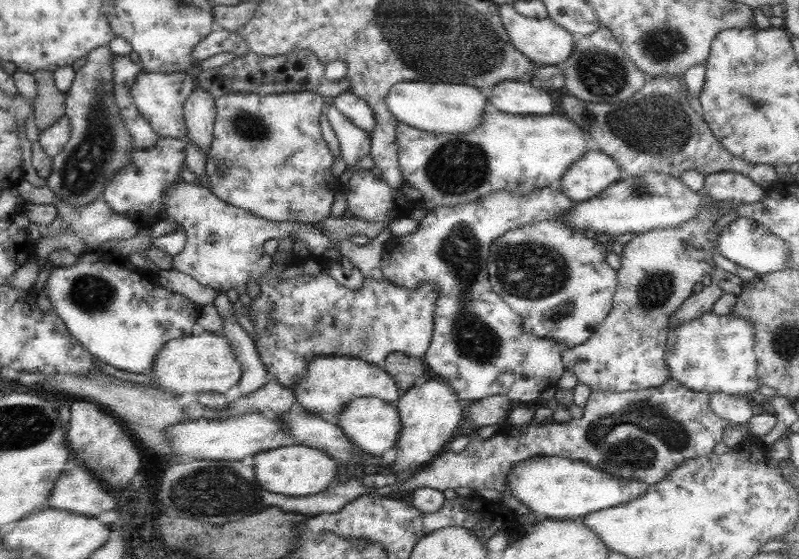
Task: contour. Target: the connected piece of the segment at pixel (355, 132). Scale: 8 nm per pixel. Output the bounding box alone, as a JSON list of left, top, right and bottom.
[325,106,371,166]

